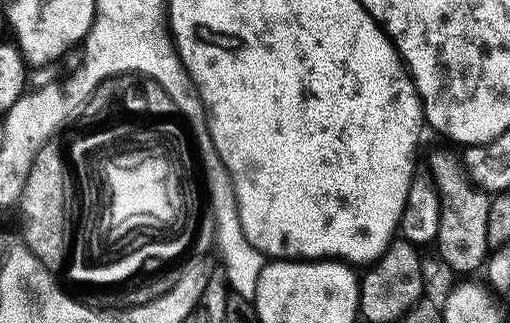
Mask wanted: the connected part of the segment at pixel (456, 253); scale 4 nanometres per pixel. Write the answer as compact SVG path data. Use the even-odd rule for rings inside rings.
M433 151L429 155L427 170L433 177L441 195L439 213L439 233L435 248L441 259L453 271L473 271L484 264L491 248L487 241L487 213L491 202L490 196L481 188L469 182L462 160L449 151Z

